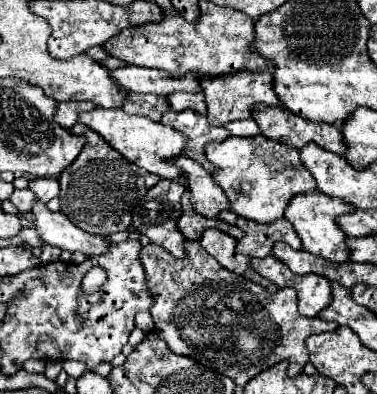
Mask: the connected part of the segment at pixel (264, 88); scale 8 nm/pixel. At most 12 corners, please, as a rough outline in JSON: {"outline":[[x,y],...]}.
{"outline":[[271,73],[199,79],[209,125],[279,105]]}

